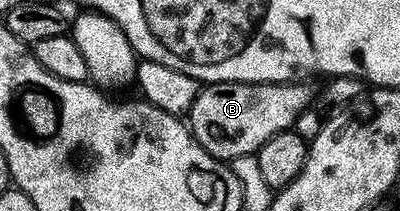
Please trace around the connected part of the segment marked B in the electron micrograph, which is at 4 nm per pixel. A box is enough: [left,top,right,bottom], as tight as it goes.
[188,82,311,162]

